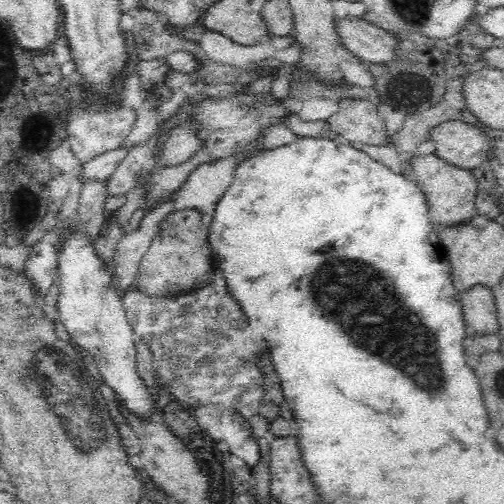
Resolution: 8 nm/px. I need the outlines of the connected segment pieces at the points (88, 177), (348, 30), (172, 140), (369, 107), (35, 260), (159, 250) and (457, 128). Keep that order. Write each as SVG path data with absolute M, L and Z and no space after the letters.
M120 146L114 150L99 154L94 158L90 158L88 162L82 164L82 172L78 176L78 181L82 184L88 181L107 182L108 177L116 172L116 169L131 149L132 147Z
M336 18L336 31L344 47L368 64L394 62L397 46L402 42L397 35L363 18Z
M190 123L178 125L167 138L161 152L161 164L180 164L200 148L200 139Z
M346 98L337 102L338 108L329 118L330 128L341 140L363 142L382 146L387 144L388 135L384 121L378 118L378 107L368 99Z
M42 238L32 247L24 271L37 290L47 292L54 284L54 278L59 273L58 255L58 249L54 247L54 244L50 244Z
M184 208L170 212L160 220L156 236L141 260L139 275L134 282L137 288L152 296L162 296L166 292L188 292L212 280L216 262L209 245L209 228L202 222L202 215L195 208Z
M462 121L440 123L430 130L426 140L426 142L431 142L432 152L438 155L440 159L469 171L476 168L476 166L480 166L482 161L486 161L488 150L494 147L490 141L489 136L483 134L479 128Z

